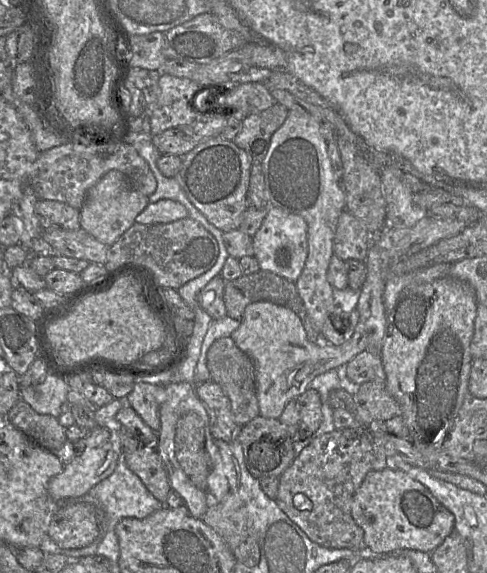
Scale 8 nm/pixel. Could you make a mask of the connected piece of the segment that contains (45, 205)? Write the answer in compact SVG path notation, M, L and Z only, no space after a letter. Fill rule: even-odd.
M38 200L36 215L42 229L62 229L76 231L80 229L79 210L51 200Z

